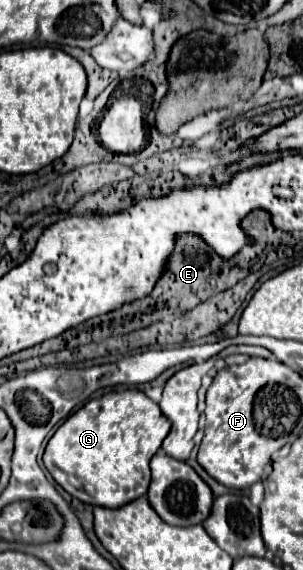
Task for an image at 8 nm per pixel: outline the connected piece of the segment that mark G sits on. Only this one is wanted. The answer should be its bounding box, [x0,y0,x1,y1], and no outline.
[44,389,170,507]

